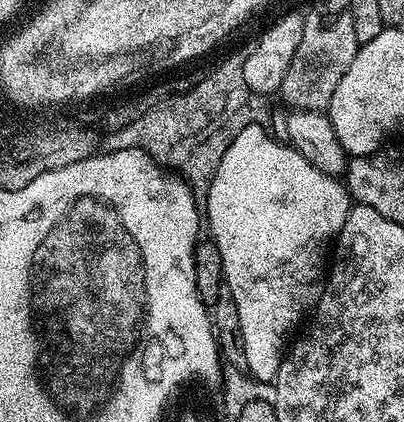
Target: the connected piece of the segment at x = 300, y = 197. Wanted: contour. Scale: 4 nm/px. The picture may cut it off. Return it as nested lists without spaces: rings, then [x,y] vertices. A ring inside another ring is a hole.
[[[260,130],[253,136],[253,139],[233,144],[233,150],[228,152],[225,161],[221,163],[216,180],[210,185],[203,202],[204,214],[212,217],[213,231],[217,231],[217,243],[221,243],[219,257],[223,261],[224,286],[231,289],[231,297],[235,297],[235,305],[239,309],[239,329],[243,329],[243,349],[247,353],[247,371],[259,382],[267,384],[272,384],[276,380],[281,360],[294,338],[293,330],[297,326],[300,328],[306,322],[307,316],[321,300],[322,288],[319,284],[322,282],[323,272],[327,267],[327,256],[330,254],[331,244],[343,229],[343,221],[347,221],[347,213],[351,206],[349,188],[340,178],[315,169],[315,165],[311,165],[311,161],[307,161],[303,153],[296,151],[288,142],[280,143],[279,140],[272,139],[272,137],[270,132]]]

